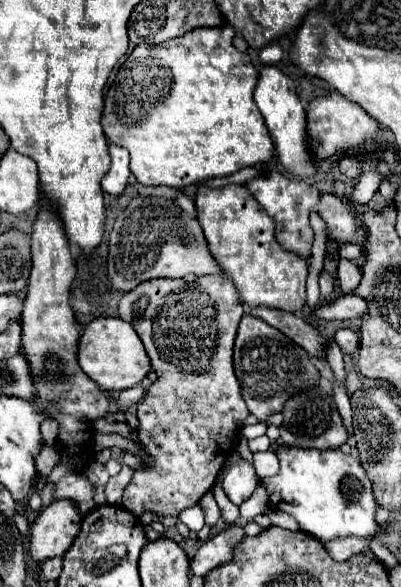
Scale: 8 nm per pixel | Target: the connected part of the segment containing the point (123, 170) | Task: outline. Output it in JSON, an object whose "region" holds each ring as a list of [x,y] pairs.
{"region":[[[115,144],[109,146],[109,152],[111,152],[111,170],[109,170],[109,174],[105,174],[101,184],[107,194],[121,196],[125,192],[125,188],[129,186],[129,176],[131,176],[129,152]]]}

